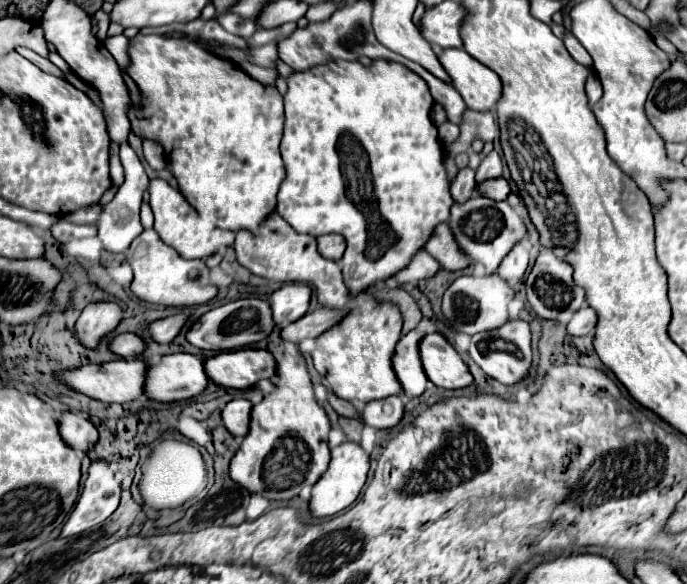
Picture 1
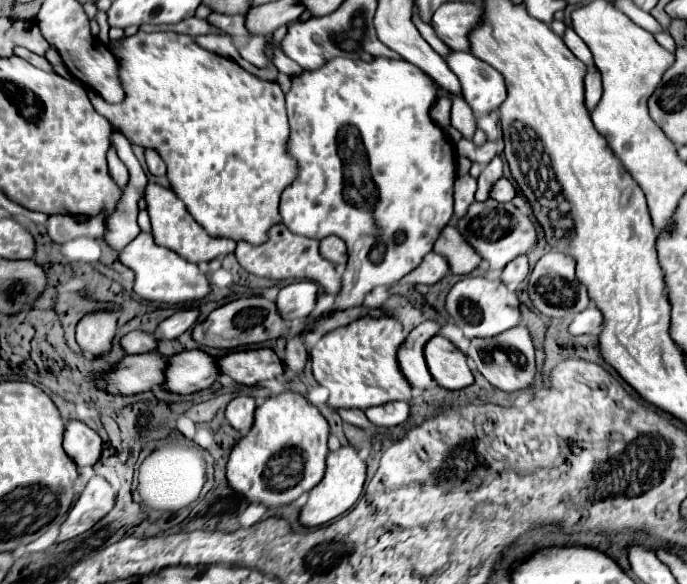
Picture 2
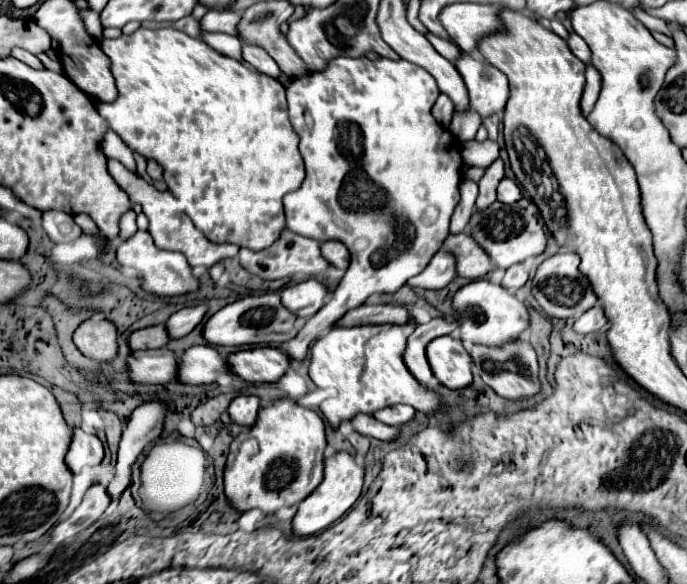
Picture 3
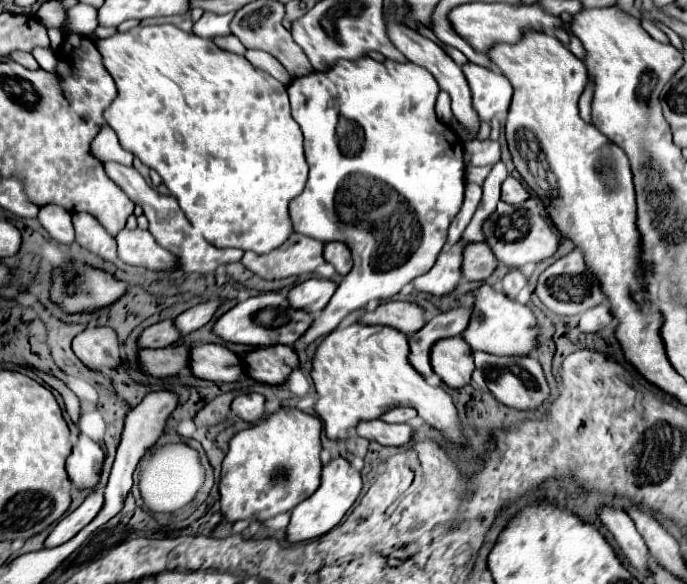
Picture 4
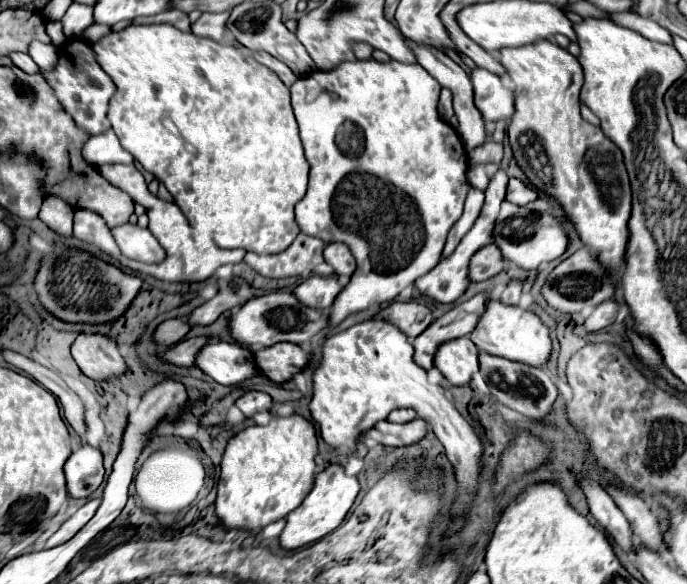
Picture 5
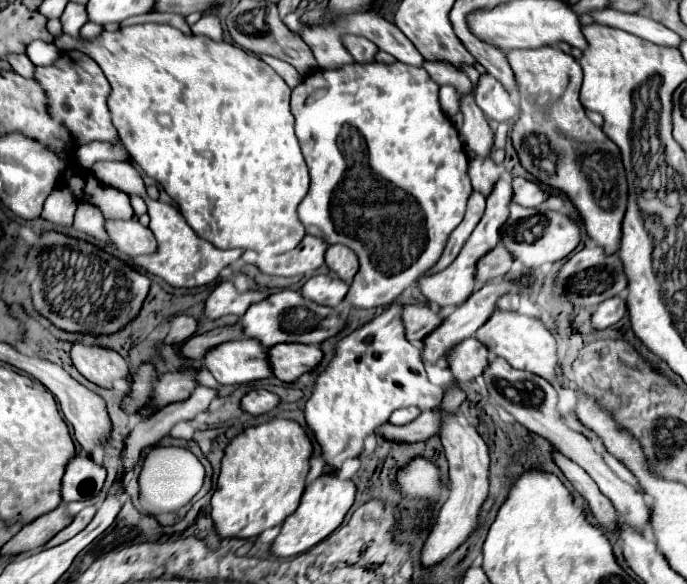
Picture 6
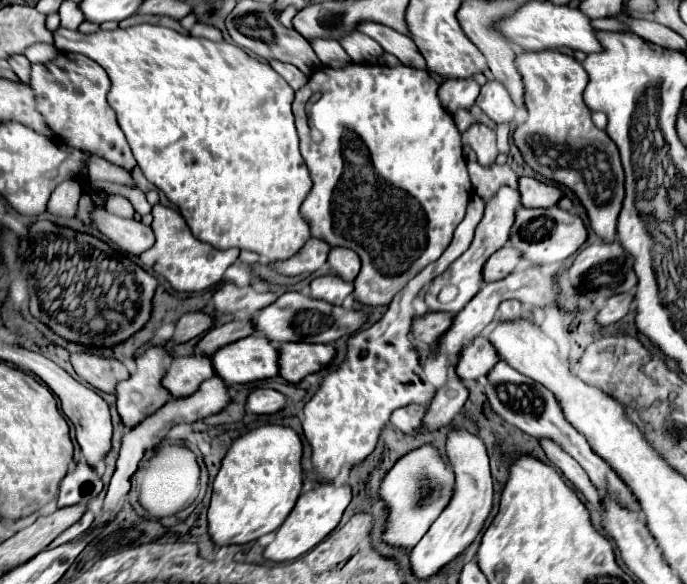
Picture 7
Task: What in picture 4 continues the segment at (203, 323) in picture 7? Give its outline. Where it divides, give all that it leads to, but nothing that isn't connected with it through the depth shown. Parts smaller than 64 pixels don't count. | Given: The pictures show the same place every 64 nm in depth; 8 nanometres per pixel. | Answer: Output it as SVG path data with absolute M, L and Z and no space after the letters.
M164 320L146 328L138 342L142 348L166 348L176 344L178 340L180 340L180 330L174 326L174 320Z

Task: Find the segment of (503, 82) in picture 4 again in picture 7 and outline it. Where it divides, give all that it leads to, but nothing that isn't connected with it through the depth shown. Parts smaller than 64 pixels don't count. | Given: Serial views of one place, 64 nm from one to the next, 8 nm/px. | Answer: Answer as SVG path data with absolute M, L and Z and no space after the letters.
M496 80L486 82L486 84L482 86L476 104L478 104L496 124L512 122L512 120L514 120L516 104L514 104L512 98L508 96L508 90L506 90L500 82L496 82Z

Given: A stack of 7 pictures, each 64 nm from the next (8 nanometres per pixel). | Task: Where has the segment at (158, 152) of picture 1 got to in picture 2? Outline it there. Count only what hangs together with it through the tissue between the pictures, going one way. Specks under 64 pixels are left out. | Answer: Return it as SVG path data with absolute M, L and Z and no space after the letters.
M148 150L148 152L144 152L144 154L146 154L148 170L150 170L154 176L164 176L164 174L166 174L166 164L160 160L160 156L158 156L154 150Z

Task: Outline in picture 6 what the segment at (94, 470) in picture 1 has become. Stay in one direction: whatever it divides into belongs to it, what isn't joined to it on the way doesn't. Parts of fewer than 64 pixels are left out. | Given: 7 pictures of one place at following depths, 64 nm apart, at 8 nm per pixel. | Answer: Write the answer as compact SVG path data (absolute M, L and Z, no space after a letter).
M82 510L80 514L76 514L74 516L74 522L70 524L70 526L66 526L64 530L60 530L44 548L52 548L52 546L58 546L58 544L62 544L62 542L66 542L66 540L70 540L72 536L76 536L78 532L82 532L88 524L90 524L90 520L94 518L94 514L96 514L96 510Z

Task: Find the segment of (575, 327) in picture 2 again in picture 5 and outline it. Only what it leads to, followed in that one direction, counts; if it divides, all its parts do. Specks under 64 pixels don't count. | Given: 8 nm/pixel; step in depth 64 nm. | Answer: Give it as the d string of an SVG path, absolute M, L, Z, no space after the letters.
M612 298L612 300L604 300L604 304L598 304L596 310L586 318L584 326L588 332L596 332L596 330L602 330L606 326L610 326L616 316L620 312L620 304Z

